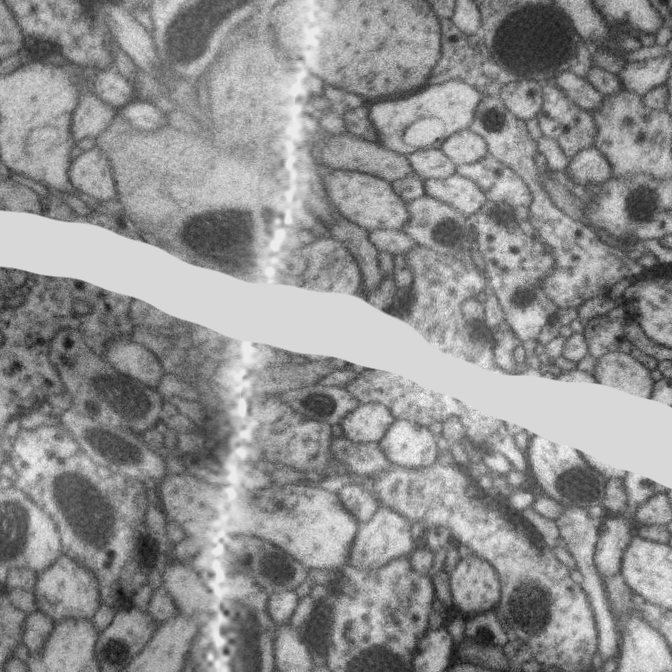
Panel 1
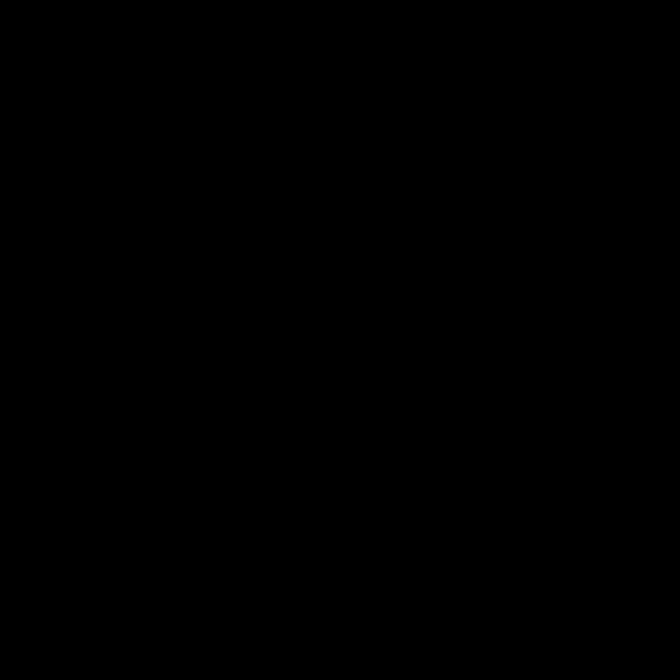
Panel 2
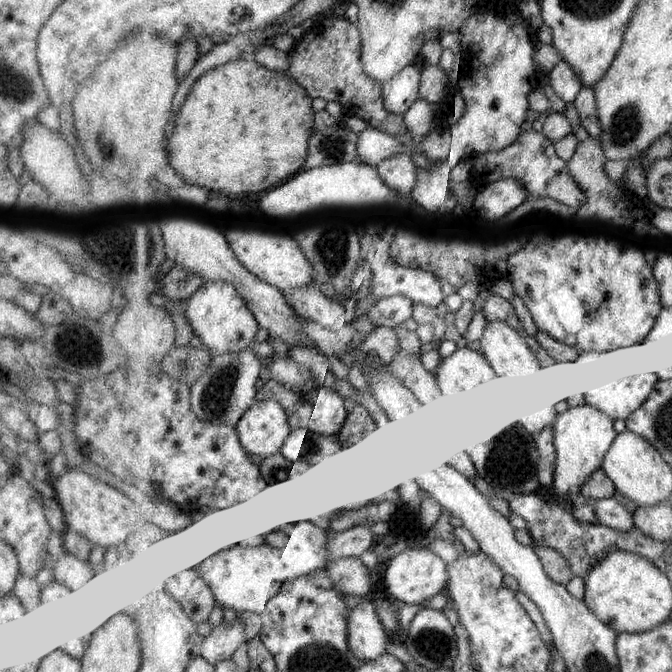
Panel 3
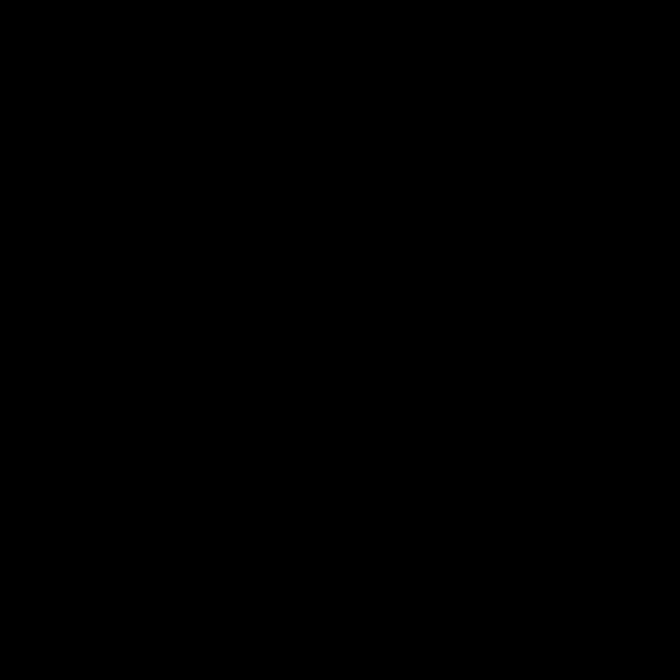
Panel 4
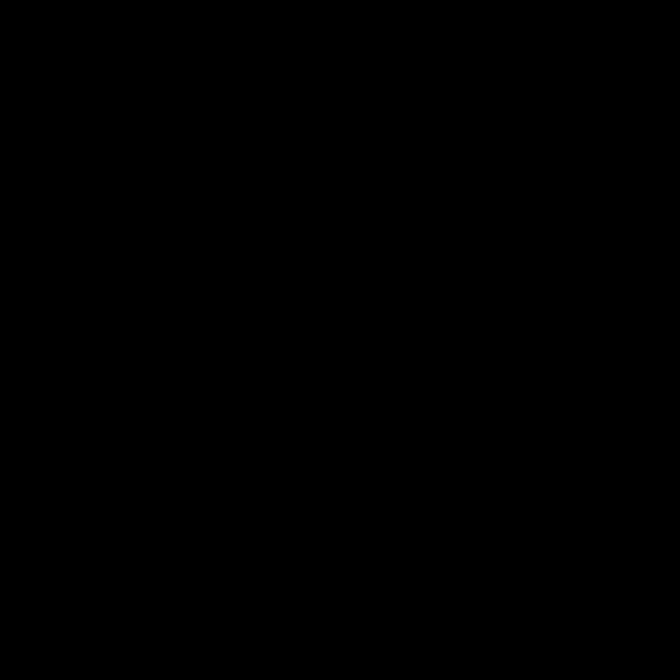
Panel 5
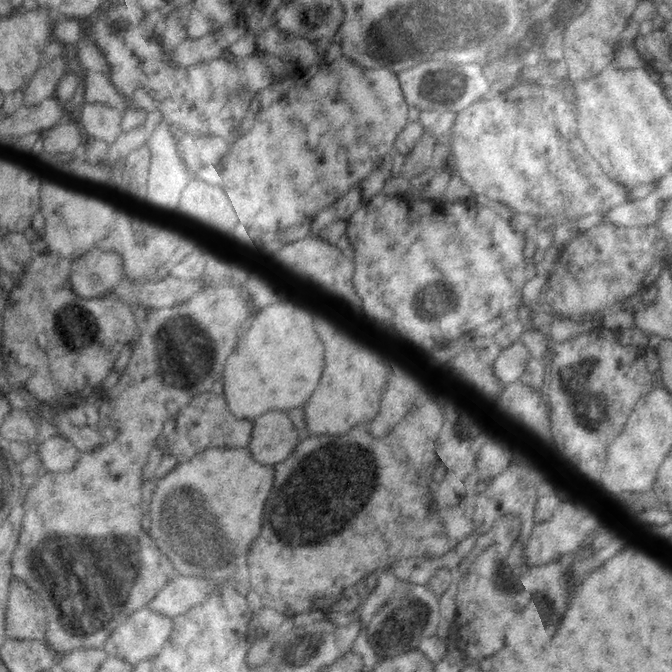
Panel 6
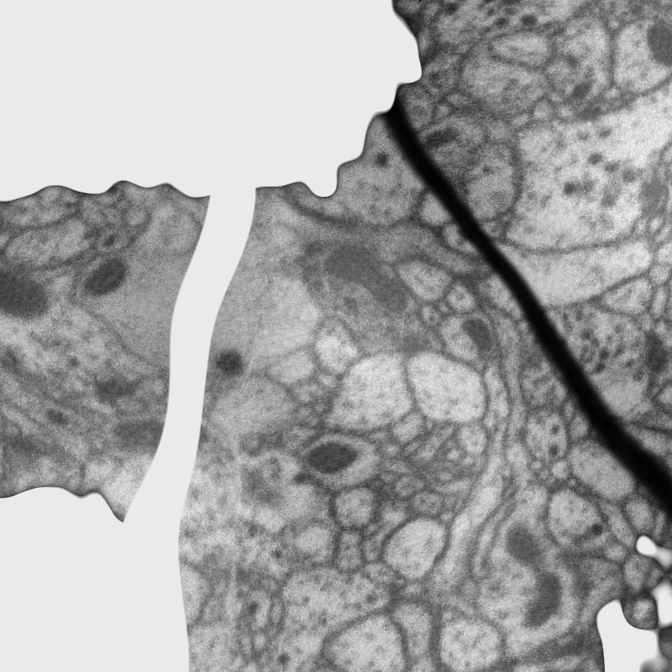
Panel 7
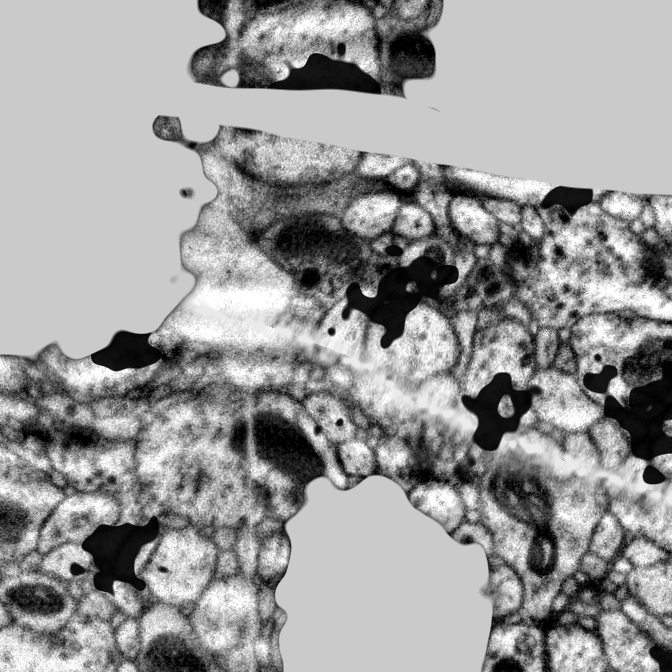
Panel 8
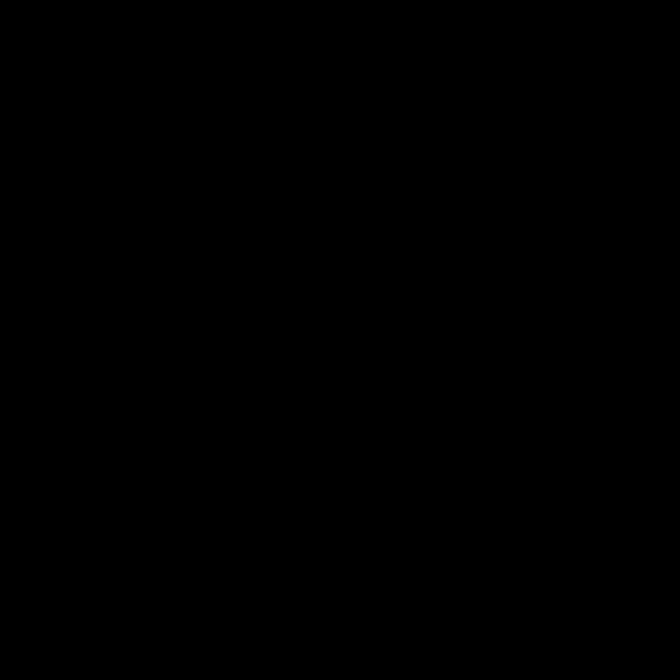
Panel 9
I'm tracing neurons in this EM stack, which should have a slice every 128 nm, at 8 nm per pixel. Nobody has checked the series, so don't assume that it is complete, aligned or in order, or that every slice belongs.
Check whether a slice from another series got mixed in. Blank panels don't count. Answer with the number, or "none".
6

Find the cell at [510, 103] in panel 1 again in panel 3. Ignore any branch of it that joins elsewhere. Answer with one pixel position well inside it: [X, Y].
[400, 172]

